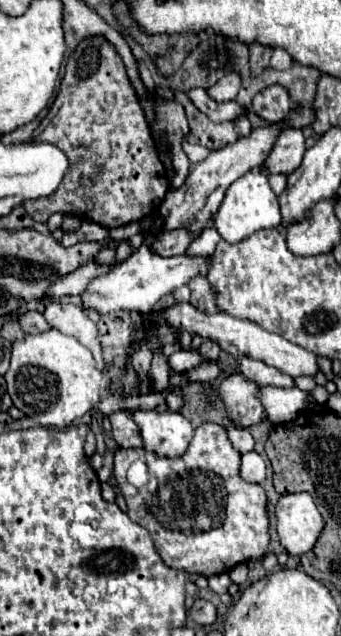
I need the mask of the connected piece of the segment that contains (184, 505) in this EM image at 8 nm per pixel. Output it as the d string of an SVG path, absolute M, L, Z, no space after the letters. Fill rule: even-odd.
M216 423L200 425L194 431L188 451L174 459L158 457L154 453L148 453L146 449L120 449L118 453L114 453L114 479L126 499L128 517L140 527L150 531L156 551L160 553L162 561L168 567L210 577L210 575L226 573L238 563L256 561L266 555L266 549L270 543L266 491L262 485L248 483L240 477L240 453L232 447L228 433L222 425L216 425ZM138 459L148 465L150 479L144 487L134 487L126 479L128 467Z

